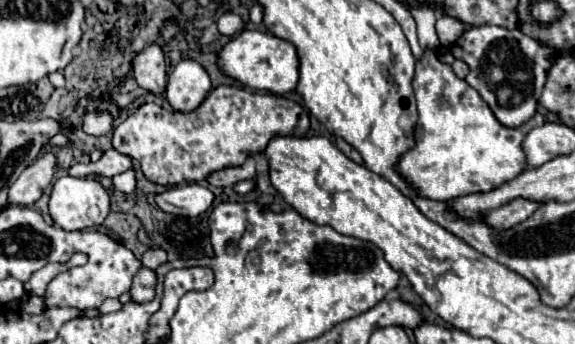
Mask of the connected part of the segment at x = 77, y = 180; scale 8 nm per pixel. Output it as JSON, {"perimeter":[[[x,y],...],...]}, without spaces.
{"perimeter":[[[64,175],[54,183],[54,189],[50,195],[50,217],[56,227],[64,231],[92,229],[92,227],[102,225],[108,213],[110,213],[110,197],[96,179]]]}

